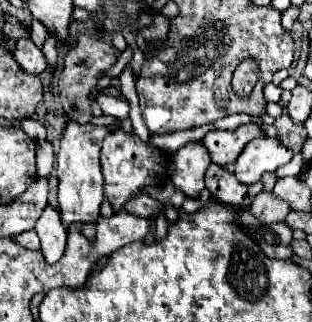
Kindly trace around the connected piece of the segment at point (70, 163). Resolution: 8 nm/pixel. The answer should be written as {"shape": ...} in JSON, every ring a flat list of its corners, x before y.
{"shape":[[67,122,65,126,65,134,63,134,63,140,61,140,61,146,59,146,59,160,57,160,57,174,59,174,59,212,61,212,61,222,65,226,65,230,71,226,71,224,83,224,83,234,87,234,89,238,87,240,95,240,95,218,99,218,101,214,101,202,103,202,103,176,101,176,101,164,99,164,99,150,101,150,101,142,103,138,107,136,107,132,117,129,117,125,107,126,107,128,101,128,101,126,93,126,93,124,77,124,77,122]]}

